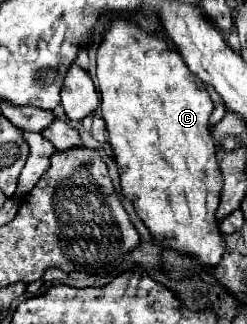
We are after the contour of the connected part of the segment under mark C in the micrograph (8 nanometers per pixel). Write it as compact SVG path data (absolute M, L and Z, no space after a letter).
M119 17L113 19L111 25L107 27L107 31L103 33L103 43L97 49L97 79L99 79L99 91L101 91L101 111L103 111L103 119L107 123L107 131L109 131L109 143L115 155L115 163L119 169L119 189L121 193L133 203L135 213L139 215L139 219L145 223L145 227L151 231L153 235L153 243L165 249L175 249L179 253L189 255L193 261L197 261L203 271L213 271L215 265L221 261L223 253L225 253L225 239L219 233L219 221L215 217L215 211L219 207L219 195L223 191L223 177L221 177L221 167L217 161L217 149L215 149L215 141L211 137L211 123L209 117L213 113L213 101L205 89L205 83L199 81L199 77L195 77L195 73L189 71L189 67L185 65L181 53L167 45L167 41L163 37L153 37L145 31L141 31L137 25L133 25L131 21Z

